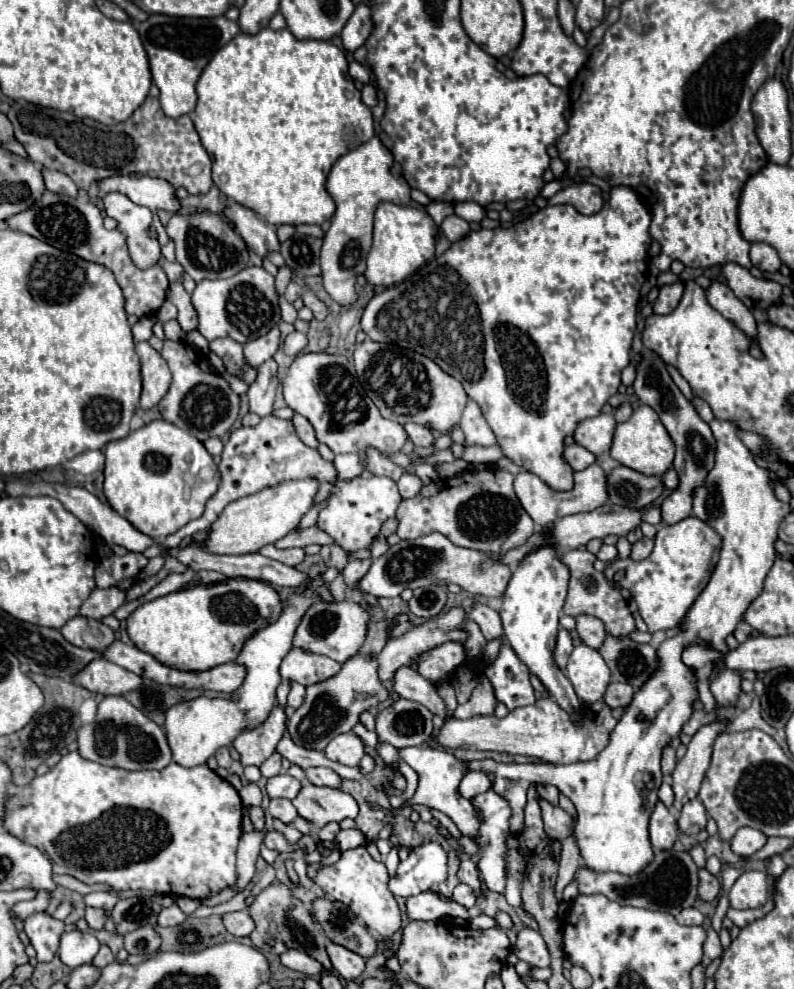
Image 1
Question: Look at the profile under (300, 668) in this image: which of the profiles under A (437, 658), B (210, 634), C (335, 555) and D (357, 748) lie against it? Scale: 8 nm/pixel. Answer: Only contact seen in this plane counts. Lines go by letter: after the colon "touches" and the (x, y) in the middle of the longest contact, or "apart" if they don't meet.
A: apart
B: apart
C: apart
D: apart

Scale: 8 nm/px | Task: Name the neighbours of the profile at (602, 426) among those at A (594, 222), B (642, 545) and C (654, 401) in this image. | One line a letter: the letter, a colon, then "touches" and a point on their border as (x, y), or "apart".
A: touches (584, 419)
B: apart
C: apart

